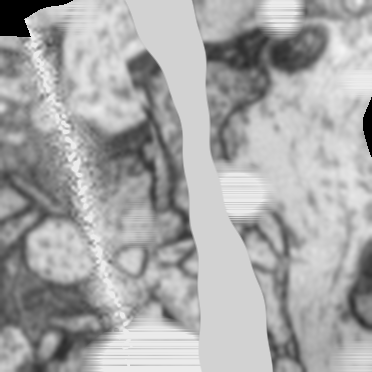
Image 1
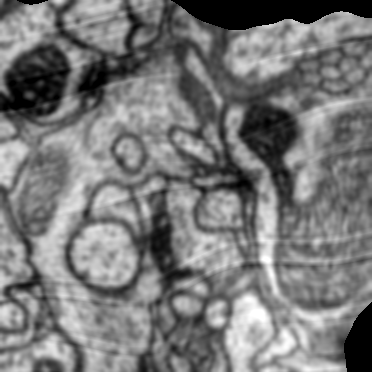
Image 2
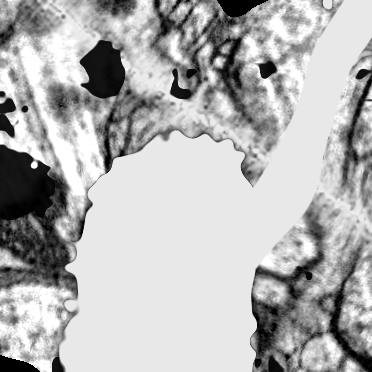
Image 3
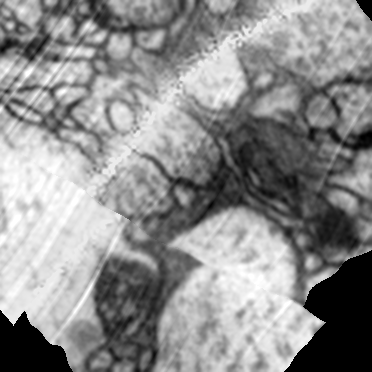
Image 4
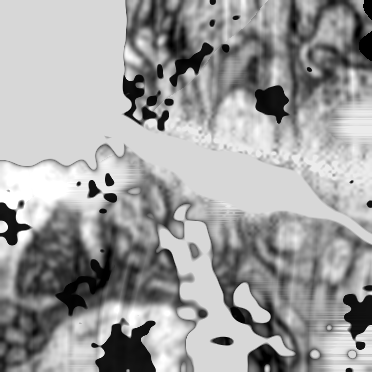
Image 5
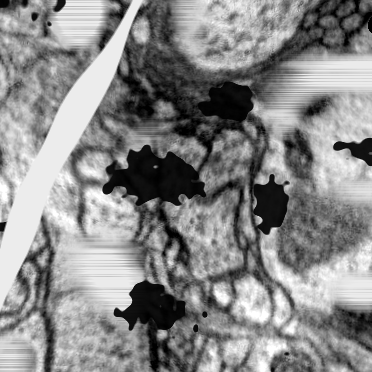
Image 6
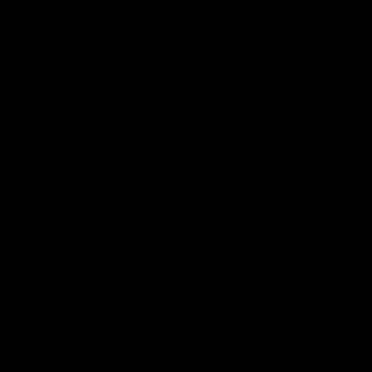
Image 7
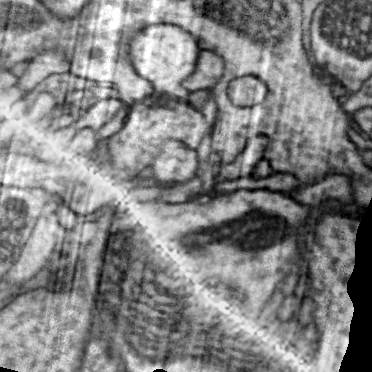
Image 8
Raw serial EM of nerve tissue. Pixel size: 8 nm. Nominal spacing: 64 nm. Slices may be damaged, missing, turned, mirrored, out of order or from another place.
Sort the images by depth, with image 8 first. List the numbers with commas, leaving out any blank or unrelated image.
8, 2, 6, 3, 5, 4, 1

